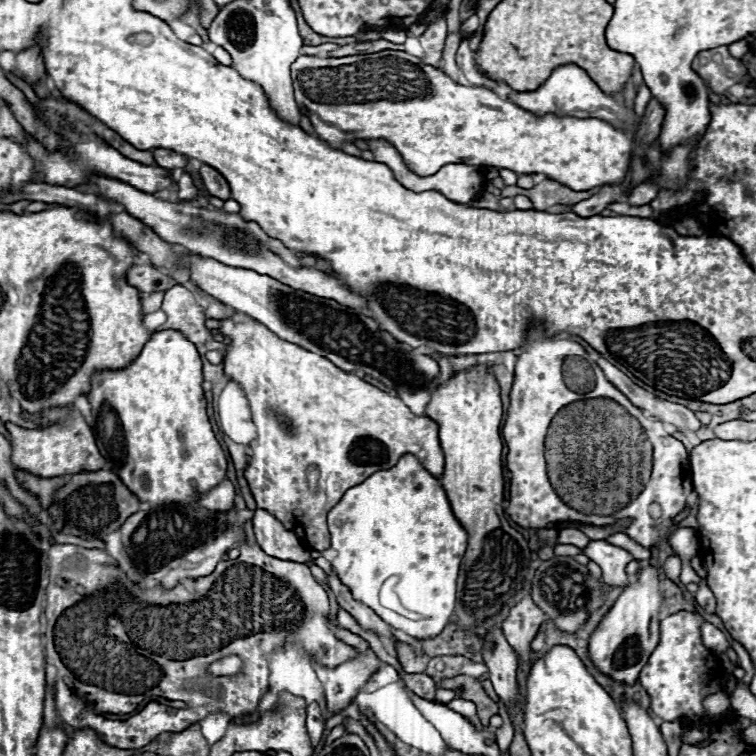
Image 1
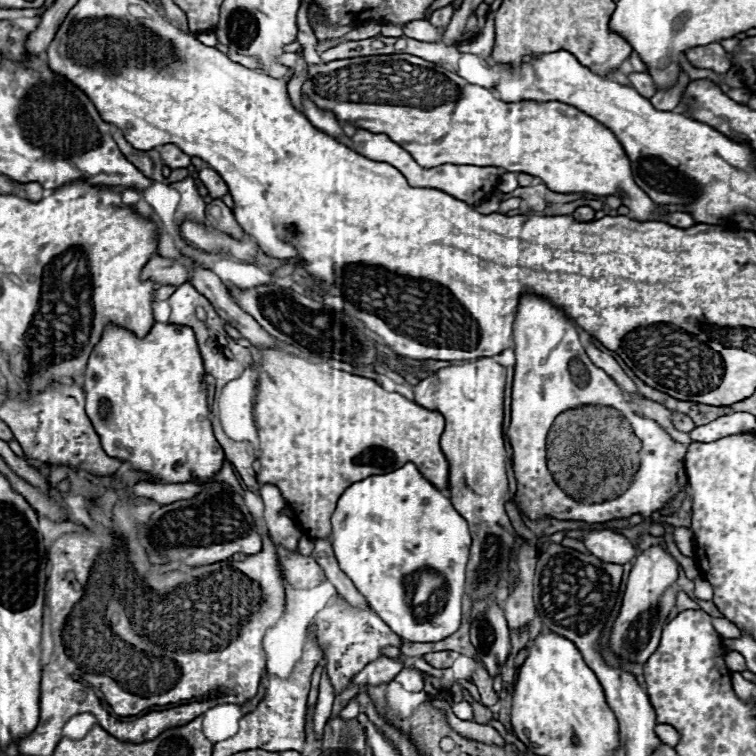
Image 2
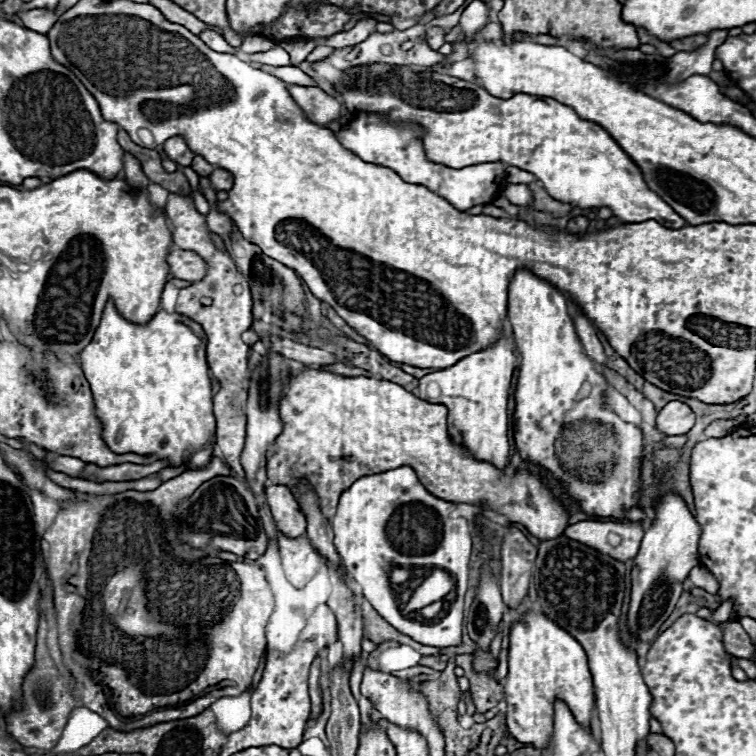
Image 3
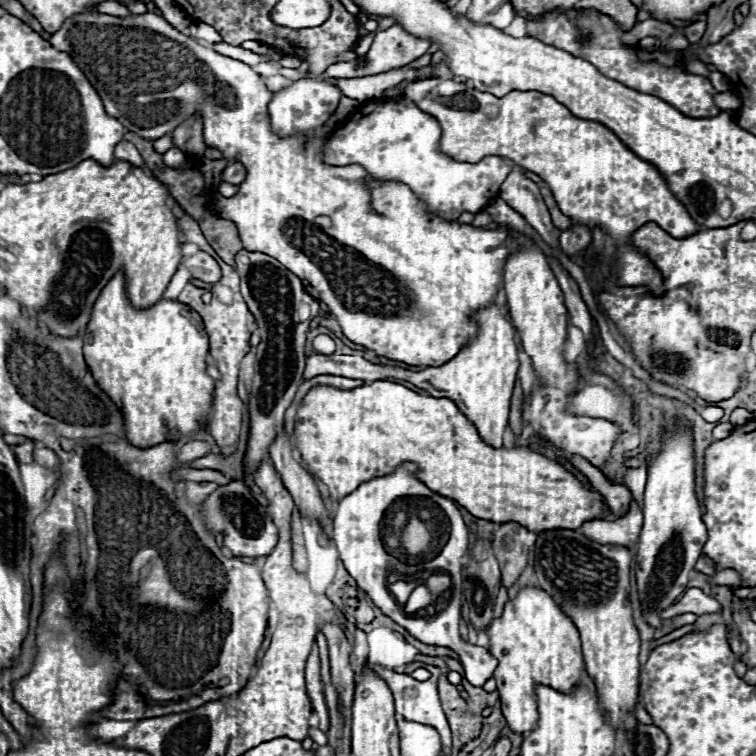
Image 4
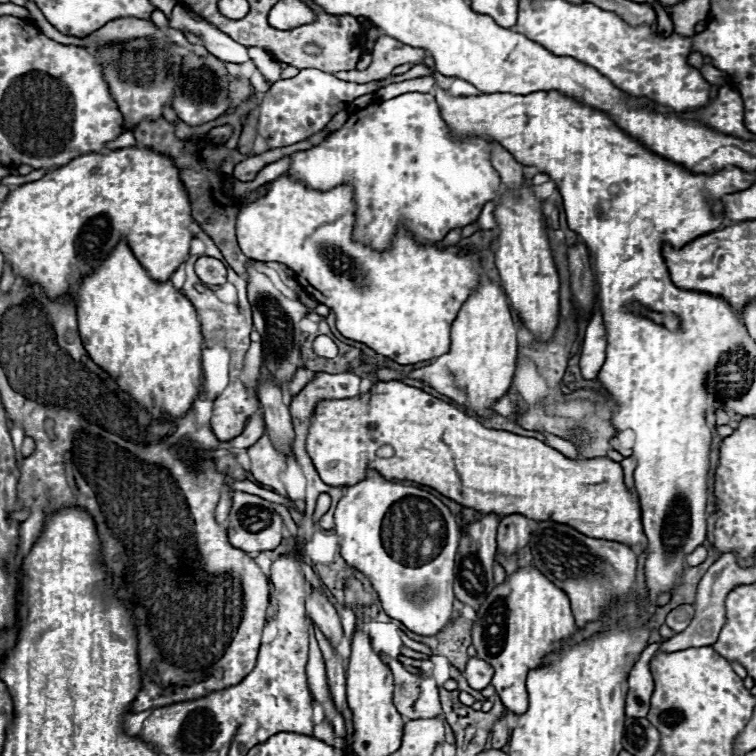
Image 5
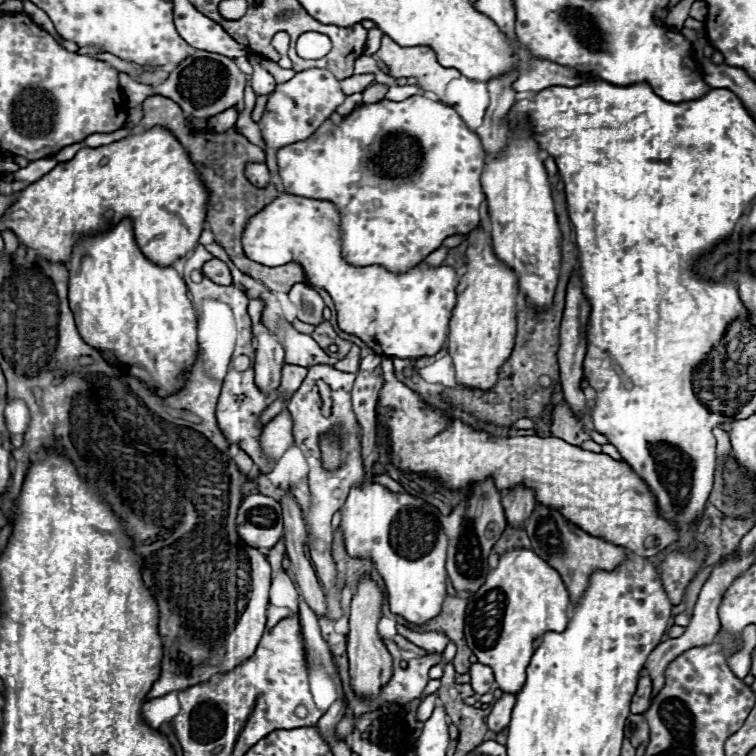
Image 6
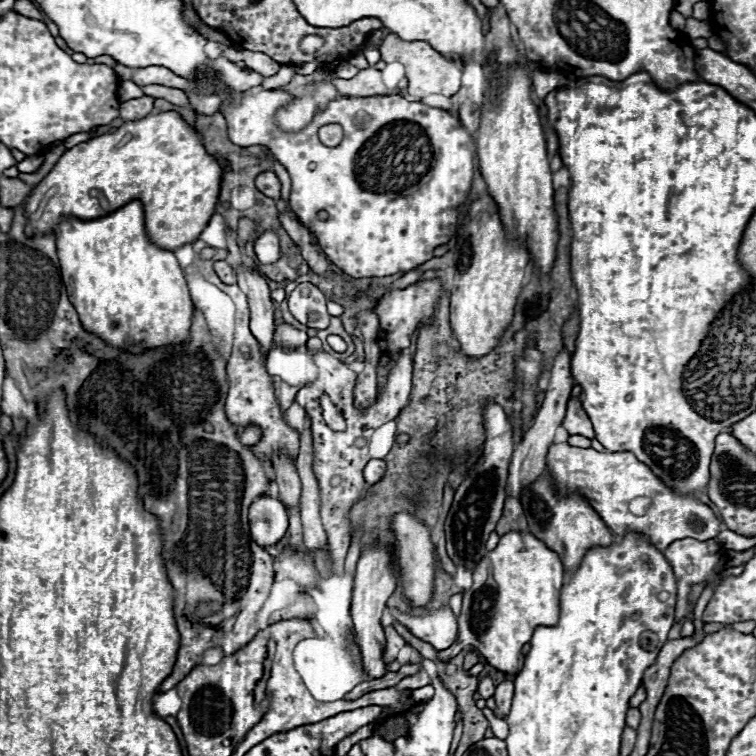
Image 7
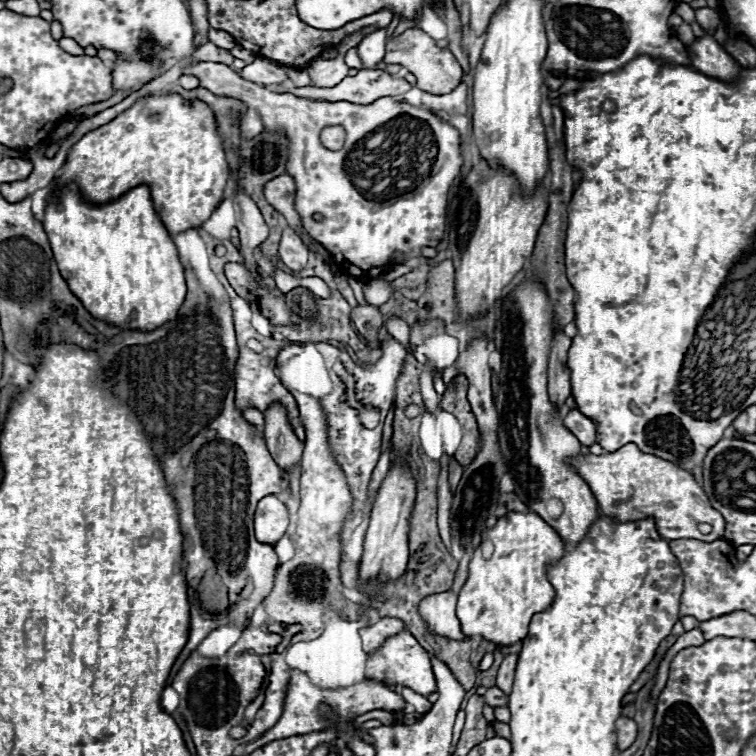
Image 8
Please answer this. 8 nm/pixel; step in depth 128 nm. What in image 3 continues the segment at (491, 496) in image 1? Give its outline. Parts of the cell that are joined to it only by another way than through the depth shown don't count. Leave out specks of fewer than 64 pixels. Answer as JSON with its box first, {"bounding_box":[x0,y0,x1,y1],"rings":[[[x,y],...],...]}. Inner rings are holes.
{"bounding_box":[420,332,516,468],"rings":[[[504,332],[490,348],[464,356],[454,366],[430,372],[420,378],[420,398],[448,406],[448,432],[464,444],[478,460],[504,468],[508,462],[508,390],[516,370],[516,354],[508,346]]]}

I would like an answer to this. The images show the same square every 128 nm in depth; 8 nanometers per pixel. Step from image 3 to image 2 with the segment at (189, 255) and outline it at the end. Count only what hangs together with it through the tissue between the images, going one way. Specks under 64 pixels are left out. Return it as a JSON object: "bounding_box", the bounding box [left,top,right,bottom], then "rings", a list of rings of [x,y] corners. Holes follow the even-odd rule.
{"bounding_box":[142,254,190,286],"rings":[[[156,254],[148,260],[148,264],[142,270],[142,278],[154,280],[160,286],[166,286],[166,284],[180,286],[188,280],[188,274],[190,272],[184,262],[174,260],[174,258],[162,258]]]}

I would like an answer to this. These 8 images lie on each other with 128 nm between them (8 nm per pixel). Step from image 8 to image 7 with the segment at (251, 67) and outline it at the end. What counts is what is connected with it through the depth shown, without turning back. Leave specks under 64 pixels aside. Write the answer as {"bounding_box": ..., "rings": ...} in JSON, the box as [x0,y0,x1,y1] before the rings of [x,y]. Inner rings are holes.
{"bounding_box":[212,58,264,92],"rings":[[[226,58],[212,60],[212,68],[218,70],[222,74],[220,80],[236,92],[244,92],[244,90],[250,90],[254,86],[260,86],[264,80],[264,76],[260,72],[254,72],[250,68],[240,68],[240,66],[228,62]]]}

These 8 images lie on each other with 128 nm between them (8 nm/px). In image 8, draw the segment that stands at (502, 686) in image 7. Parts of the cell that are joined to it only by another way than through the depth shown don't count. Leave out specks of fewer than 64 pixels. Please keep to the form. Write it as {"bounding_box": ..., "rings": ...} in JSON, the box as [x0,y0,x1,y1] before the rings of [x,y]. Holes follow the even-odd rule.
{"bounding_box":[496,654,518,694],"rings":[[[504,654],[504,660],[502,660],[502,664],[500,664],[496,686],[498,686],[504,694],[510,694],[510,690],[512,690],[516,660],[518,660],[518,654]]]}

